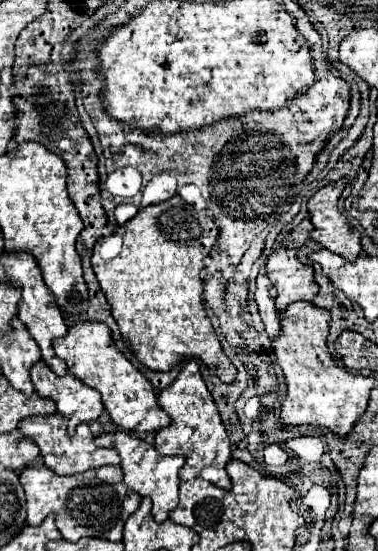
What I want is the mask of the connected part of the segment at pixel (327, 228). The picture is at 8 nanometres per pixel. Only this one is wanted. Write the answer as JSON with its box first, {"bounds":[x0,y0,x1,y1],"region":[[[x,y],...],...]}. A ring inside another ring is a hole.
{"bounds":[307,183,361,261],"region":[[[331,183],[319,189],[307,203],[311,223],[315,225],[311,239],[321,247],[339,253],[347,261],[355,261],[361,253],[361,233],[343,217],[337,207],[343,185]]]}

